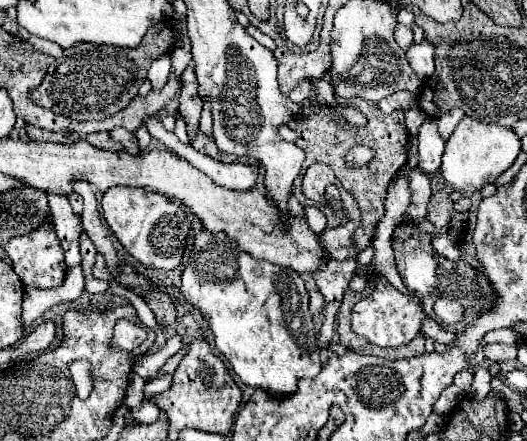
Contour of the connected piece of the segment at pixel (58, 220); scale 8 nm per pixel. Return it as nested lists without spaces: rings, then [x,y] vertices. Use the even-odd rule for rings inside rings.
[[[49,195],[49,207],[51,207],[51,221],[55,227],[55,233],[65,251],[67,269],[81,265],[81,253],[79,253],[79,233],[83,231],[81,219],[73,213],[67,197]]]

